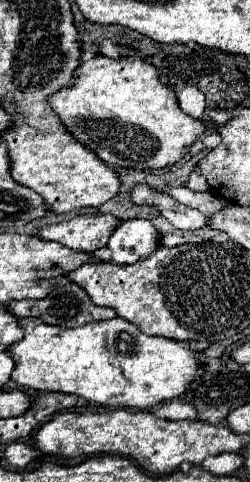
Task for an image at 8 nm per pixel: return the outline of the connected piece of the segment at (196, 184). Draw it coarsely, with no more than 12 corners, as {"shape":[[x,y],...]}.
{"shape":[[191,173],[187,187],[191,191],[209,189],[205,177]]}

